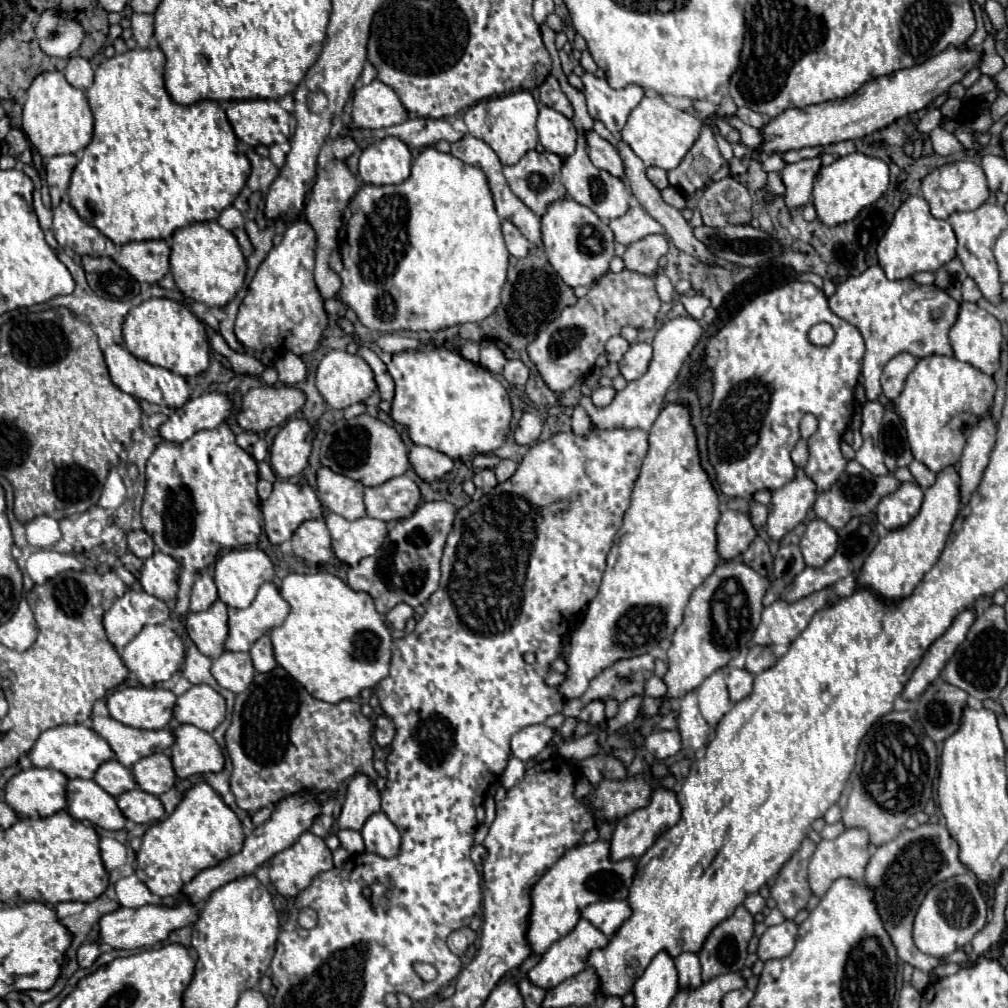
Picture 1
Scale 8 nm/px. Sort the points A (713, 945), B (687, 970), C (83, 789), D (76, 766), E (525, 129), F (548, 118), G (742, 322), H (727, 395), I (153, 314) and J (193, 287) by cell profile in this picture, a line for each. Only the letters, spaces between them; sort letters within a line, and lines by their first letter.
A
B
C
D
E
F
G H
I
J

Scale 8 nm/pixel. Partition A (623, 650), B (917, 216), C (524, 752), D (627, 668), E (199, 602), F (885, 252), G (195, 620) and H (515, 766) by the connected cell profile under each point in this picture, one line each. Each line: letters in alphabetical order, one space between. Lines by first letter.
A
B F
C
D
E
G
H

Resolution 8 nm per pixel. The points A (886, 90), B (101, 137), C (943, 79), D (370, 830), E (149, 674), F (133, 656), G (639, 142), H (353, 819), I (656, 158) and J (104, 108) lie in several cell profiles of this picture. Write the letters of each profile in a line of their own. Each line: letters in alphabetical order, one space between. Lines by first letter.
A C
B J
D
E F
G I
H

